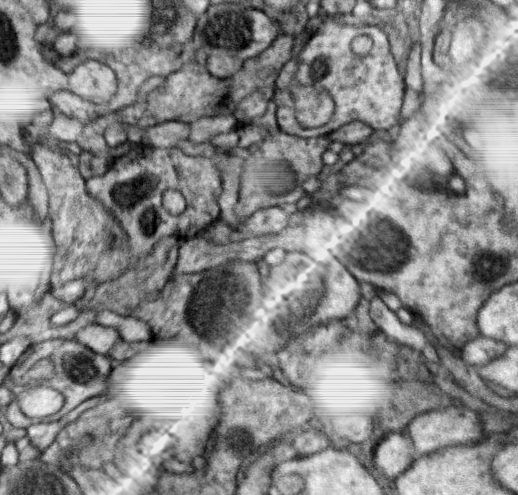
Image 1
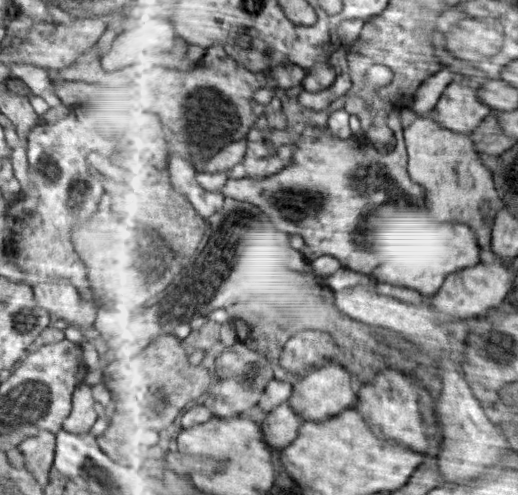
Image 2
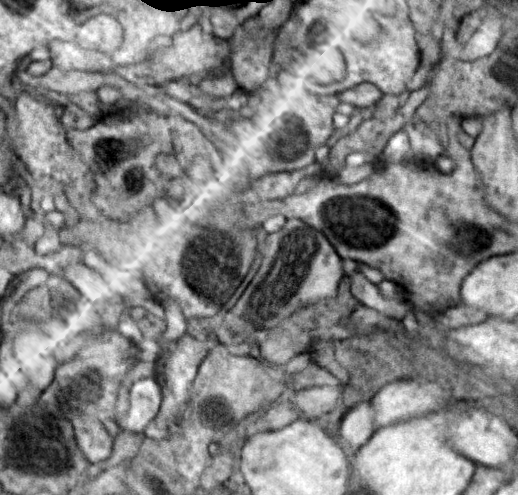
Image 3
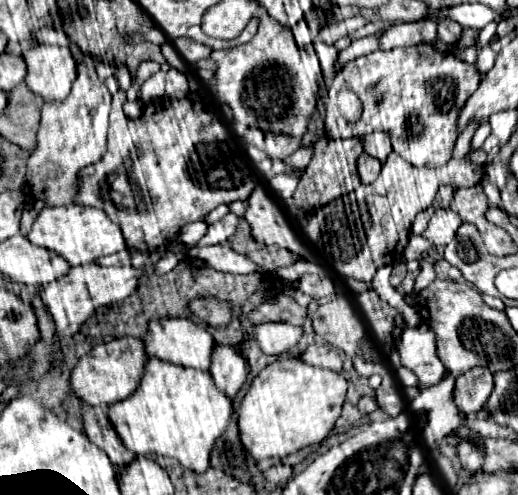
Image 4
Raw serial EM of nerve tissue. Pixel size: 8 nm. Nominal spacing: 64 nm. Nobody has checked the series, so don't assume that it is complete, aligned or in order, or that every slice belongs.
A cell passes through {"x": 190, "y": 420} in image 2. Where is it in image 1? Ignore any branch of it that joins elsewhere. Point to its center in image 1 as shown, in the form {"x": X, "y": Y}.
{"x": 311, "y": 441}

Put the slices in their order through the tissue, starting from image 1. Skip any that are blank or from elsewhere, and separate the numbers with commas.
1, 3, 4, 2

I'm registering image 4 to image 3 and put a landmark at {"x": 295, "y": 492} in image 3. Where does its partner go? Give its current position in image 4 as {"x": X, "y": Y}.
{"x": 286, "y": 432}

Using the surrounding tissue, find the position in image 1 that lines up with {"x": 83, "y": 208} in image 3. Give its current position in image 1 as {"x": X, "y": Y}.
{"x": 102, "y": 267}

